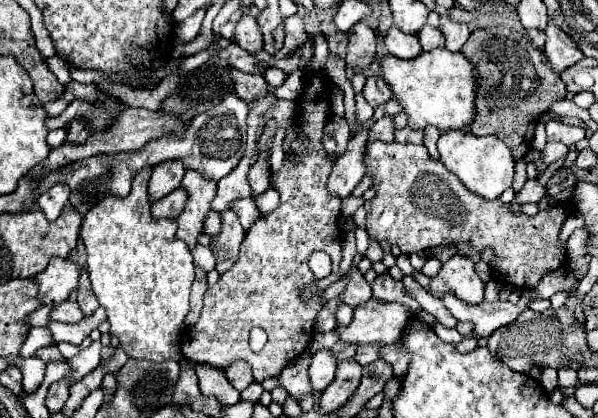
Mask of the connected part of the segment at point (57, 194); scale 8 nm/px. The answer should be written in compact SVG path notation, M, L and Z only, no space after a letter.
M54 185L54 187L48 189L42 197L38 197L36 203L38 203L38 207L44 211L46 219L48 219L48 221L54 221L54 219L60 215L62 207L68 203L68 195L70 195L68 185Z

